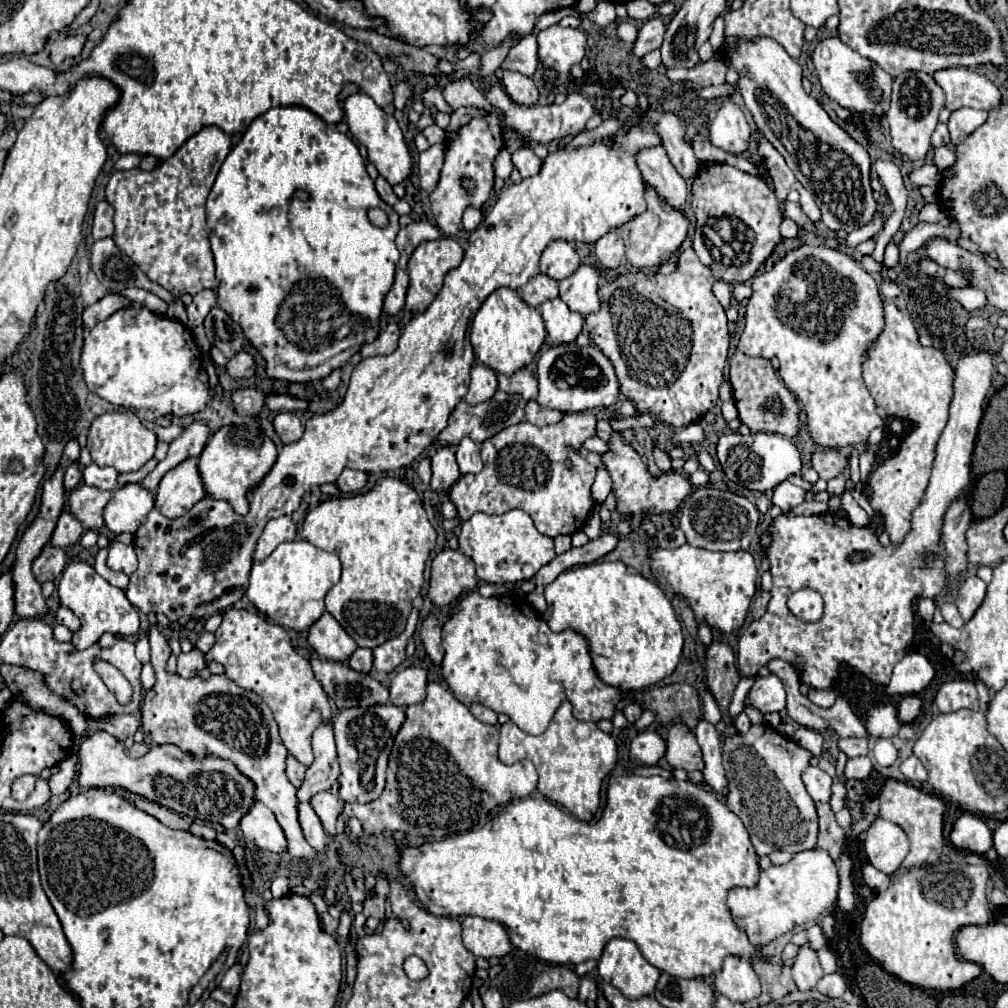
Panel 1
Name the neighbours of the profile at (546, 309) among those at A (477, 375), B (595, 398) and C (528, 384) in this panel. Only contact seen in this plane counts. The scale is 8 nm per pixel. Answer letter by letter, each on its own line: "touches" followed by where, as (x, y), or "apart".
A: apart
B: touches (562, 343)
C: apart

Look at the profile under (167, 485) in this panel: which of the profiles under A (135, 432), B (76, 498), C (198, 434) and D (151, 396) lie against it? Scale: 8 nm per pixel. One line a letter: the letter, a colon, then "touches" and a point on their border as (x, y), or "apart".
A: apart
B: apart
C: touches (173, 468)
D: apart

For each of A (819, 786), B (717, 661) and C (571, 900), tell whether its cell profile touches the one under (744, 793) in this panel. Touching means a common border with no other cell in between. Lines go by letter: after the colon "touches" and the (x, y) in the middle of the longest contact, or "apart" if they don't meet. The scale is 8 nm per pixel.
A: touches (805, 786)
B: apart
C: touches (744, 827)

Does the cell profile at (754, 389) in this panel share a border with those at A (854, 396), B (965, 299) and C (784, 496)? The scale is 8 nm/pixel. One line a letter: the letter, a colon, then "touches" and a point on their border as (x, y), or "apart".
A: touches (787, 388)
B: apart
C: apart

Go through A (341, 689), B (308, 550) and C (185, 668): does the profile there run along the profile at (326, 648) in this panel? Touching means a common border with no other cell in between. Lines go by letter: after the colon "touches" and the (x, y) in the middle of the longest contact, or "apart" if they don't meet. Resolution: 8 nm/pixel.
A: touches (330, 659)
B: touches (314, 621)
C: apart

